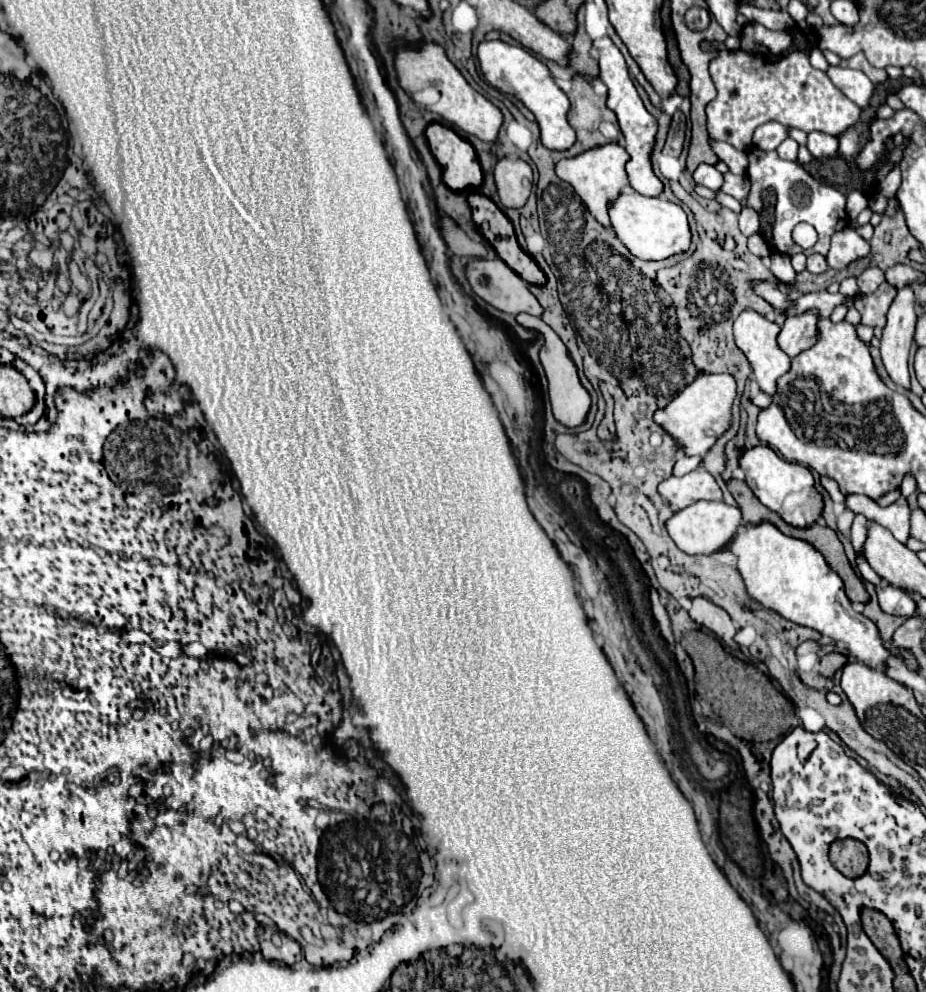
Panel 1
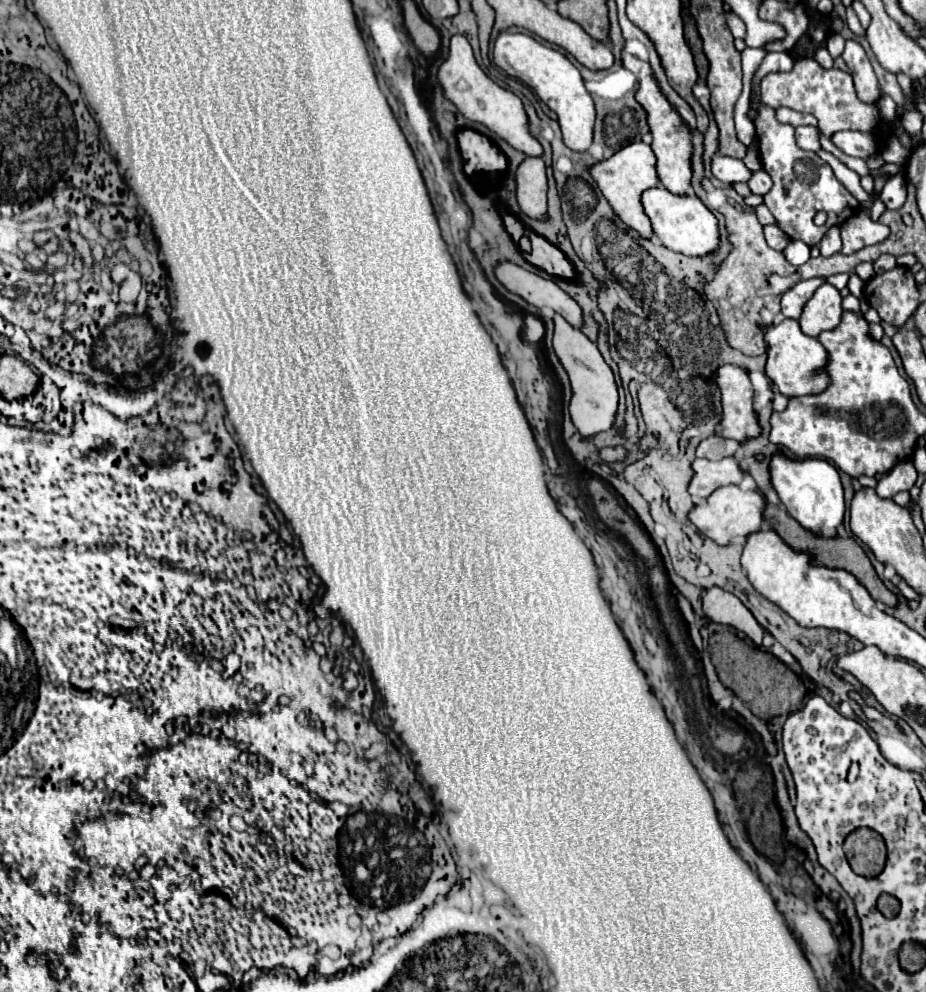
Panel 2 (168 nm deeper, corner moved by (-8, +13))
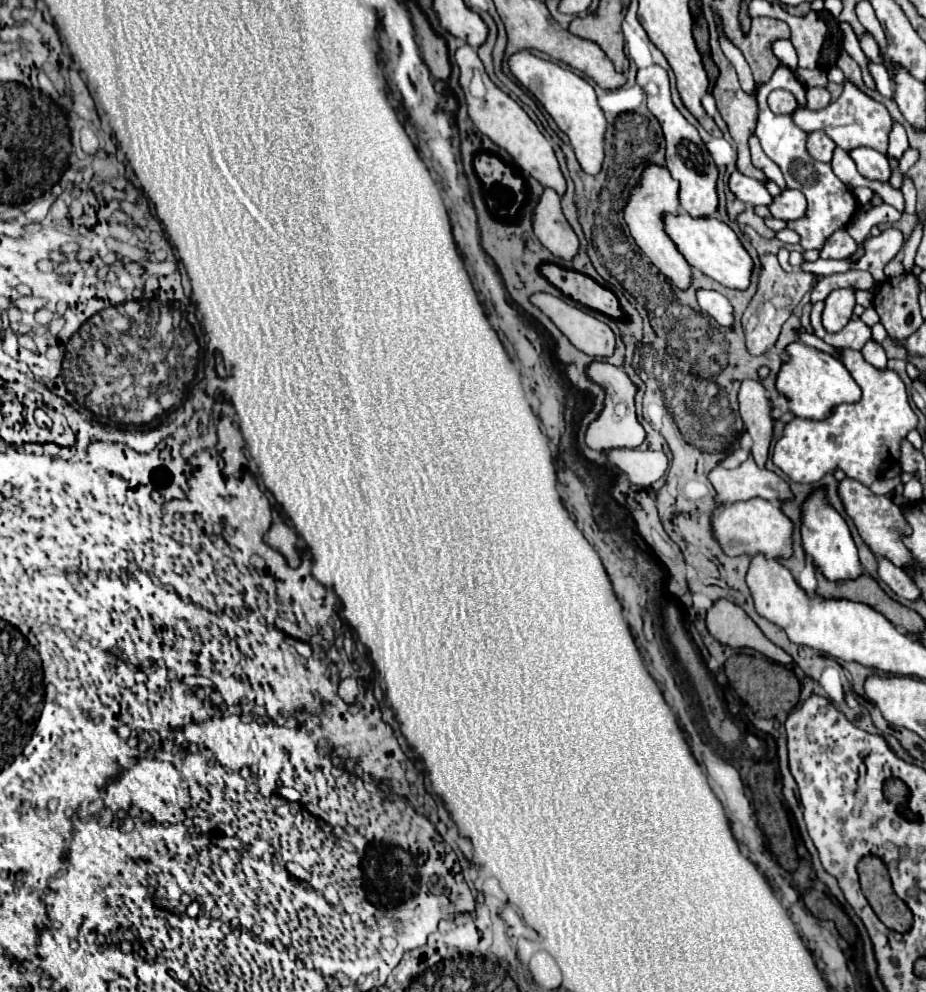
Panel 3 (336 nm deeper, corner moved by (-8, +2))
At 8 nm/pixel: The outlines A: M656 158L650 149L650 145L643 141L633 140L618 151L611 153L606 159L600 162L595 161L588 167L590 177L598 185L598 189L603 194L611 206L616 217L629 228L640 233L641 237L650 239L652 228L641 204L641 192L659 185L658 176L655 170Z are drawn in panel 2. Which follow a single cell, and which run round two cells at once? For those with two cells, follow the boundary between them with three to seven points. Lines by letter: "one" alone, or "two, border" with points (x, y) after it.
A: one

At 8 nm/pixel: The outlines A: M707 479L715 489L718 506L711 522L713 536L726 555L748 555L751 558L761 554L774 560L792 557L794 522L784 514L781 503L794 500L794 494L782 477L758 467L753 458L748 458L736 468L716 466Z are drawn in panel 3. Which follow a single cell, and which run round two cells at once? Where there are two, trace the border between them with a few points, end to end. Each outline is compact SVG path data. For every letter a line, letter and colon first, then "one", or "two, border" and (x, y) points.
A: two, border (780, 505), (771, 500), (756, 496), (747, 500), (726, 502), (718, 507)

